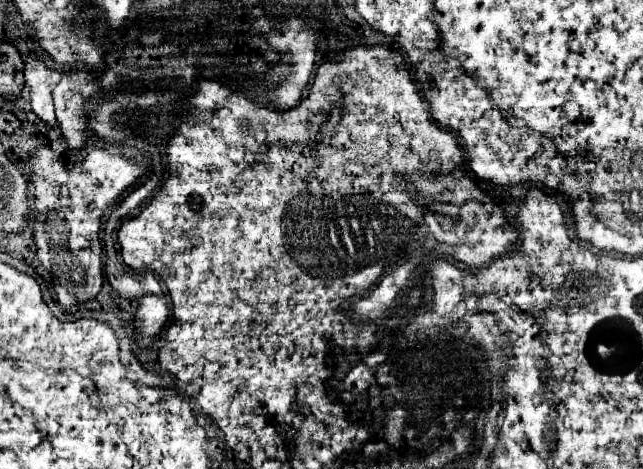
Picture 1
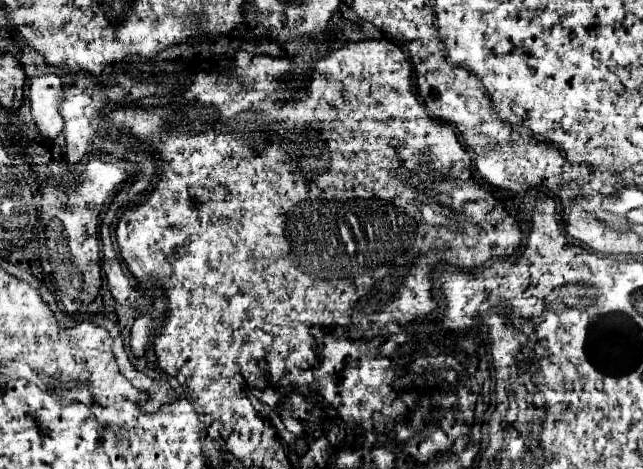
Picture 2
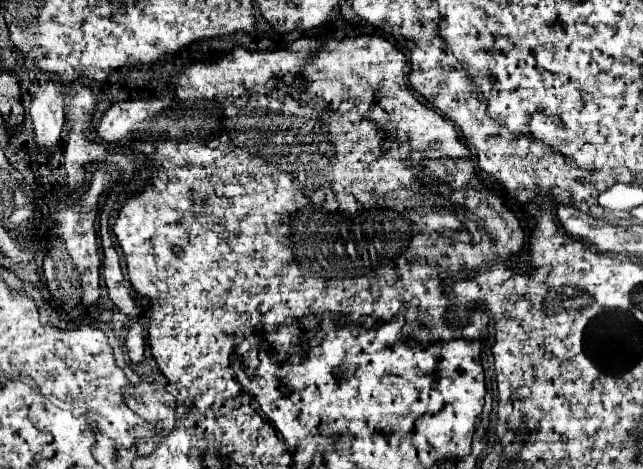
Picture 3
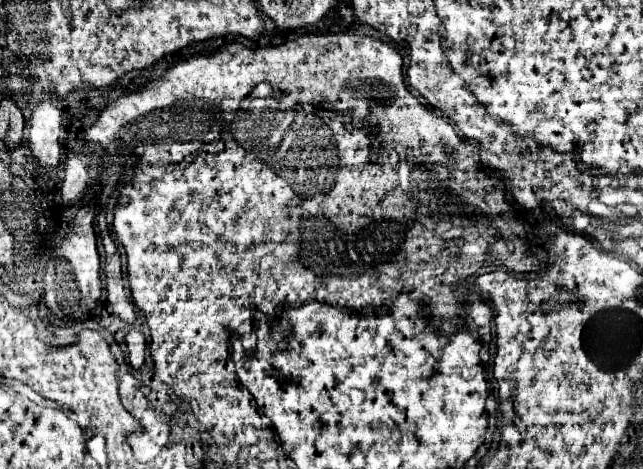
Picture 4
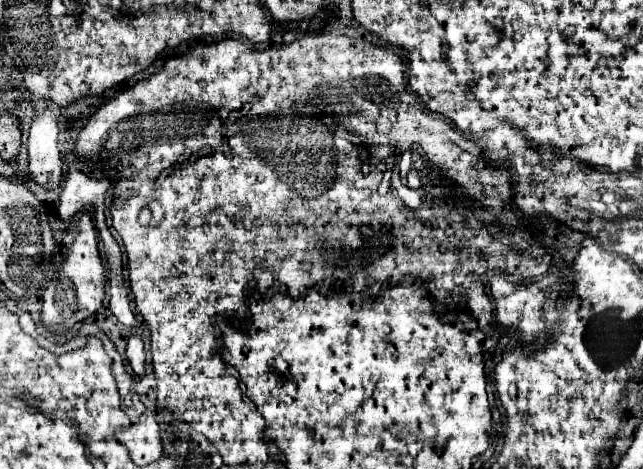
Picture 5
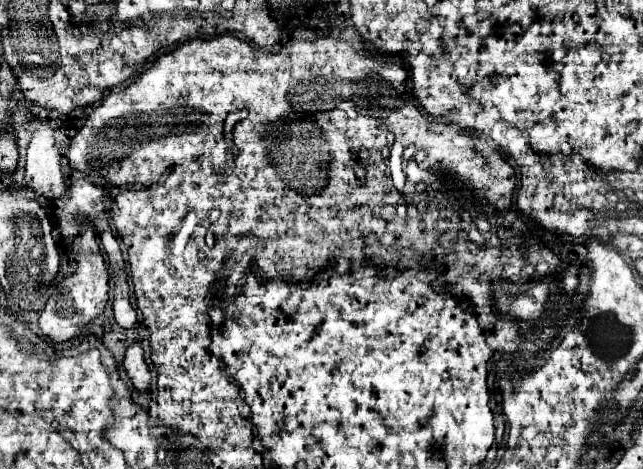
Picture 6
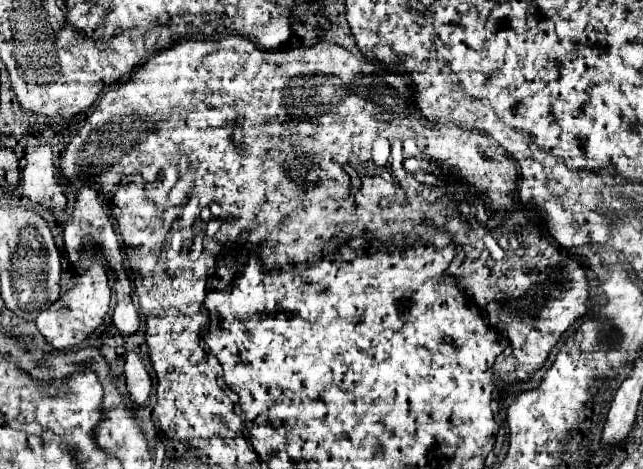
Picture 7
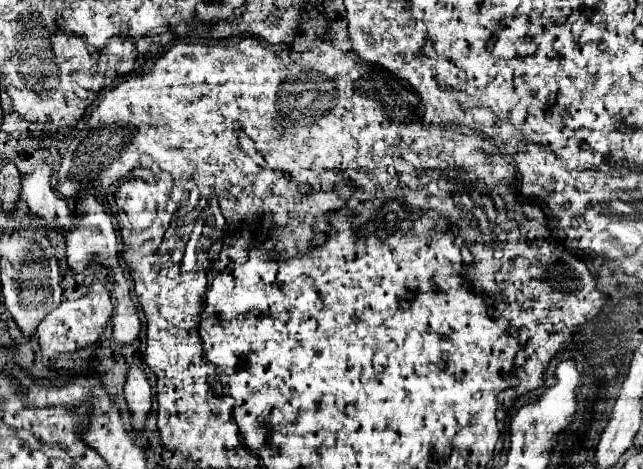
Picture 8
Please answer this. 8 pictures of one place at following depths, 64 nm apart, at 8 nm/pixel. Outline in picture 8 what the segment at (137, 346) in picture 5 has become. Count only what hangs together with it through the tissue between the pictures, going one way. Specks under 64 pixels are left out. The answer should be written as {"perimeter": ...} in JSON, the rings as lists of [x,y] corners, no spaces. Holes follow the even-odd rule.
{"perimeter":[[[130,364],[128,376],[126,376],[126,386],[124,386],[124,396],[126,396],[130,412],[134,414],[132,416],[132,428],[144,430],[146,414],[150,412],[152,390],[150,390],[148,378],[146,378],[140,364]]]}

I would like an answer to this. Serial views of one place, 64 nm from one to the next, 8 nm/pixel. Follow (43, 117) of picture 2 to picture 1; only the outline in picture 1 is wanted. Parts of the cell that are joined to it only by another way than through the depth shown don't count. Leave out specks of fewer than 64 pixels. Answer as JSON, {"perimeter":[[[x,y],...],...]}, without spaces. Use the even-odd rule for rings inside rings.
{"perimeter":[[[34,60],[24,68],[26,84],[30,88],[32,110],[38,118],[42,118],[48,126],[56,126],[54,104],[52,104],[52,88],[60,82],[60,72],[46,68],[42,60]]]}

